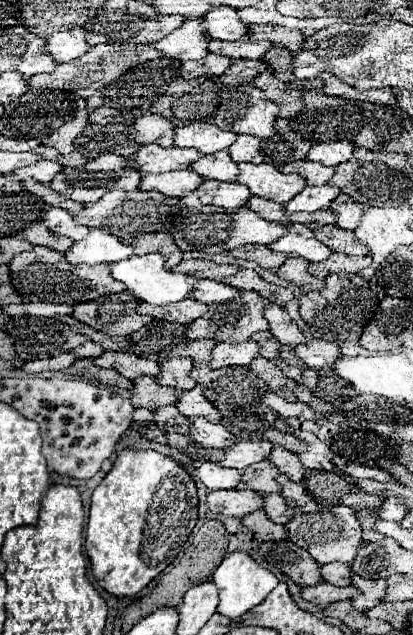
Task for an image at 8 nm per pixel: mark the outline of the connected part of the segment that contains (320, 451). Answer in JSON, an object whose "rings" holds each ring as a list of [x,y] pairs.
{"rings":[[[298,432],[296,436],[298,436],[302,442],[306,442],[306,446],[308,446],[304,452],[298,454],[302,466],[306,468],[306,472],[308,472],[308,470],[326,470],[326,472],[338,470],[331,461],[334,454],[328,444],[321,442],[312,432]]]}

